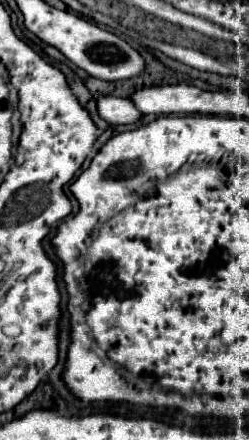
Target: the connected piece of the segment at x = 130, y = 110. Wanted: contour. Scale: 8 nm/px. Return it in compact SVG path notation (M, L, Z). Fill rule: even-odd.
M106 95L96 99L96 107L98 107L98 115L110 125L128 125L140 119L140 111L134 107L130 99Z

